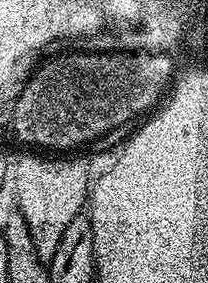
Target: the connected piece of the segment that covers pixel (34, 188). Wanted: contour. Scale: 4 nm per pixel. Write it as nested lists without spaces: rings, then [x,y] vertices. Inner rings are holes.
[[[32,152],[16,162],[16,202],[20,205],[19,217],[29,226],[29,235],[33,237],[34,248],[40,259],[51,260],[58,252],[62,232],[74,216],[85,209],[90,198],[90,183],[94,173],[88,162],[80,156],[45,156]]]

